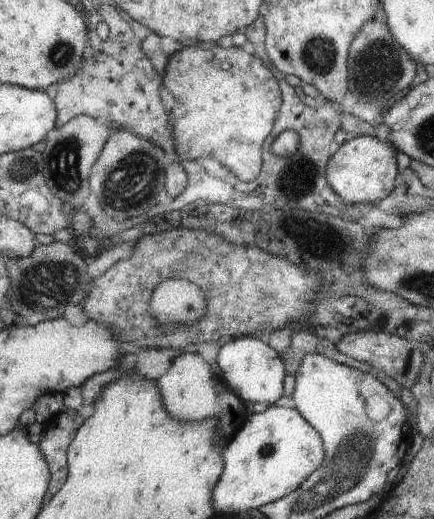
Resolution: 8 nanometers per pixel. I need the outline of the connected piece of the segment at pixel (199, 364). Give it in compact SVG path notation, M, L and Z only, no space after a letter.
M196 353L177 354L174 357L170 371L164 377L154 379L158 389L162 391L162 401L168 413L180 421L204 421L204 419L214 419L216 423L216 435L214 443L218 445L218 453L224 451L226 447L226 437L234 433L234 427L240 423L240 415L244 413L240 403L232 393L228 393L216 379L212 366Z

